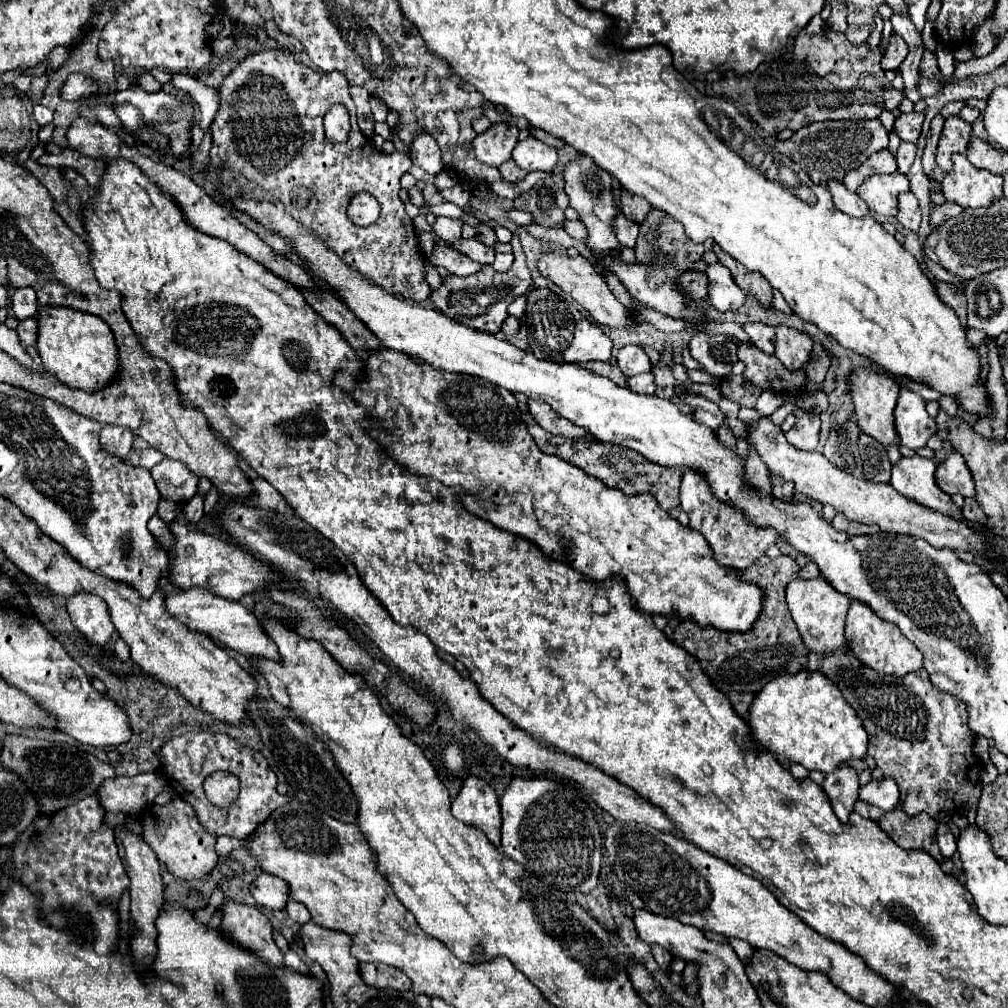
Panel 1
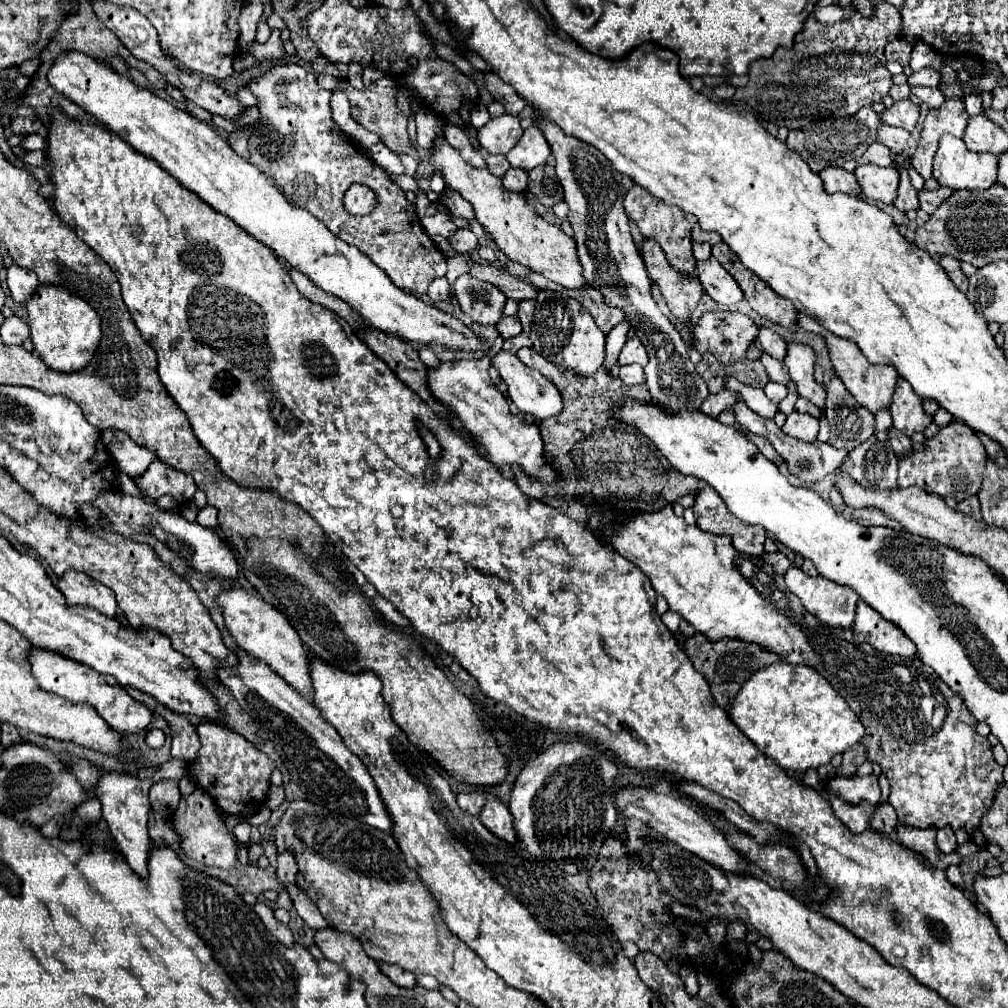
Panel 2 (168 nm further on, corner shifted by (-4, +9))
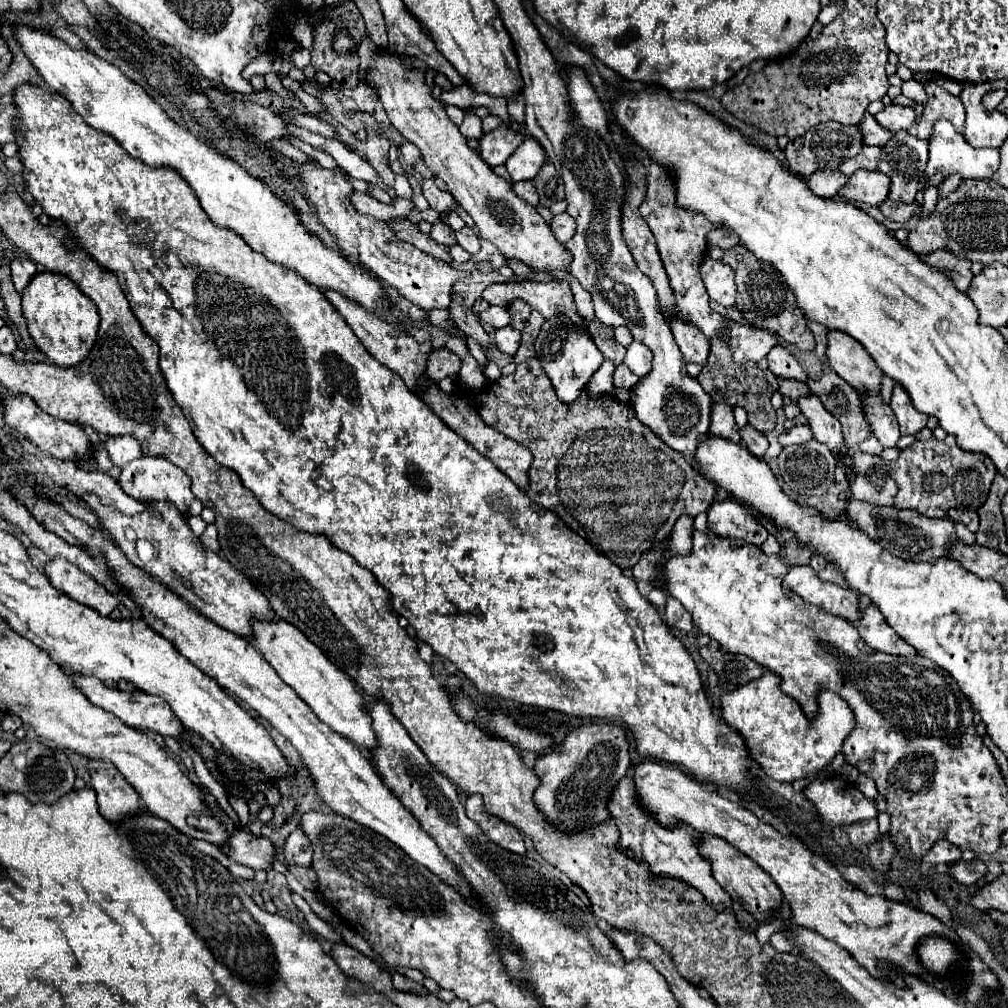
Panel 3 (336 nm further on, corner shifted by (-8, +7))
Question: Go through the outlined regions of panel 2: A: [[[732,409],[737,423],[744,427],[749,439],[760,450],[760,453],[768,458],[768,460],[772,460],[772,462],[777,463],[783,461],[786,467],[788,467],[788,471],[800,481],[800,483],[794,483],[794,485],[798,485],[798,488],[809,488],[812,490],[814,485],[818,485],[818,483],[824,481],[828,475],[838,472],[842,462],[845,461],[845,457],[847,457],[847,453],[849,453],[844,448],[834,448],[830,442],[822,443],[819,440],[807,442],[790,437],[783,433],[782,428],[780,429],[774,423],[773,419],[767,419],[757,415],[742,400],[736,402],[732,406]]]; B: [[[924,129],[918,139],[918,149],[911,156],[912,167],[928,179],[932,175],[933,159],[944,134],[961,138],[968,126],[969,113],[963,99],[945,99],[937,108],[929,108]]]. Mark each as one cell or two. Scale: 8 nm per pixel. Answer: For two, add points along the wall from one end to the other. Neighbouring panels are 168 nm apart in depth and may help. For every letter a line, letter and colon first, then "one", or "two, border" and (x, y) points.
A: two, border (748, 434), (754, 433), (763, 436), (778, 453), (781, 460)
B: one

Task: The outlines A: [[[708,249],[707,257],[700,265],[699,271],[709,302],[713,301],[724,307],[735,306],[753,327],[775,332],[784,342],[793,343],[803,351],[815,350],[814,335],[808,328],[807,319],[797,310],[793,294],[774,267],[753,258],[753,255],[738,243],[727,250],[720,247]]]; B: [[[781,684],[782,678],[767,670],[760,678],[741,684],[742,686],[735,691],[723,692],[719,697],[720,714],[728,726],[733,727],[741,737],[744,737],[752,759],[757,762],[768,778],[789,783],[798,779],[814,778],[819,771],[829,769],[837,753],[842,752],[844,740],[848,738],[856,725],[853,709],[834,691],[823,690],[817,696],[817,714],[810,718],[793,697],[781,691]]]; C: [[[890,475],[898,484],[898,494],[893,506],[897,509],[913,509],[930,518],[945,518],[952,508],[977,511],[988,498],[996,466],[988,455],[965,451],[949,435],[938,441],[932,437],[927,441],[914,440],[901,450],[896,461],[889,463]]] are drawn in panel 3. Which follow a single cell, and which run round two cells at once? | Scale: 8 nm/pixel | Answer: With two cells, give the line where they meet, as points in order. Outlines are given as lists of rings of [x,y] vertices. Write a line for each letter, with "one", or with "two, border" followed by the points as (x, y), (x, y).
A: two, border (707, 256), (709, 255), (715, 260), (724, 262), (732, 270), (736, 288), (735, 305)
B: one
C: one

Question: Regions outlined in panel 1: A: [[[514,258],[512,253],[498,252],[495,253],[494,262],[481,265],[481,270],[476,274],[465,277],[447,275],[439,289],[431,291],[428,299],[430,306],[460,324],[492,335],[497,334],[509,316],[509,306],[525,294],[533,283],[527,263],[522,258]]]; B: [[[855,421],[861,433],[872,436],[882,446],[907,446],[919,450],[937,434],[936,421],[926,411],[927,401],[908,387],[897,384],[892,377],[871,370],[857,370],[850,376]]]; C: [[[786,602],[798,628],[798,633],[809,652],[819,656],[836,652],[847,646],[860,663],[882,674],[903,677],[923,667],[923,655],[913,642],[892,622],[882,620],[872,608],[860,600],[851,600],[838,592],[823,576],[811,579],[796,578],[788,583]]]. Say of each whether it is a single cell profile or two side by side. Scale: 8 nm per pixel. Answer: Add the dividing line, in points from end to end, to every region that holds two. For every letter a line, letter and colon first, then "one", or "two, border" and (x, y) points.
A: two, border (514, 260), (506, 271), (497, 271), (490, 265)
B: two, border (901, 385), (893, 410), (895, 429), (900, 444)
C: two, border (851, 600), (844, 618), (846, 645)

